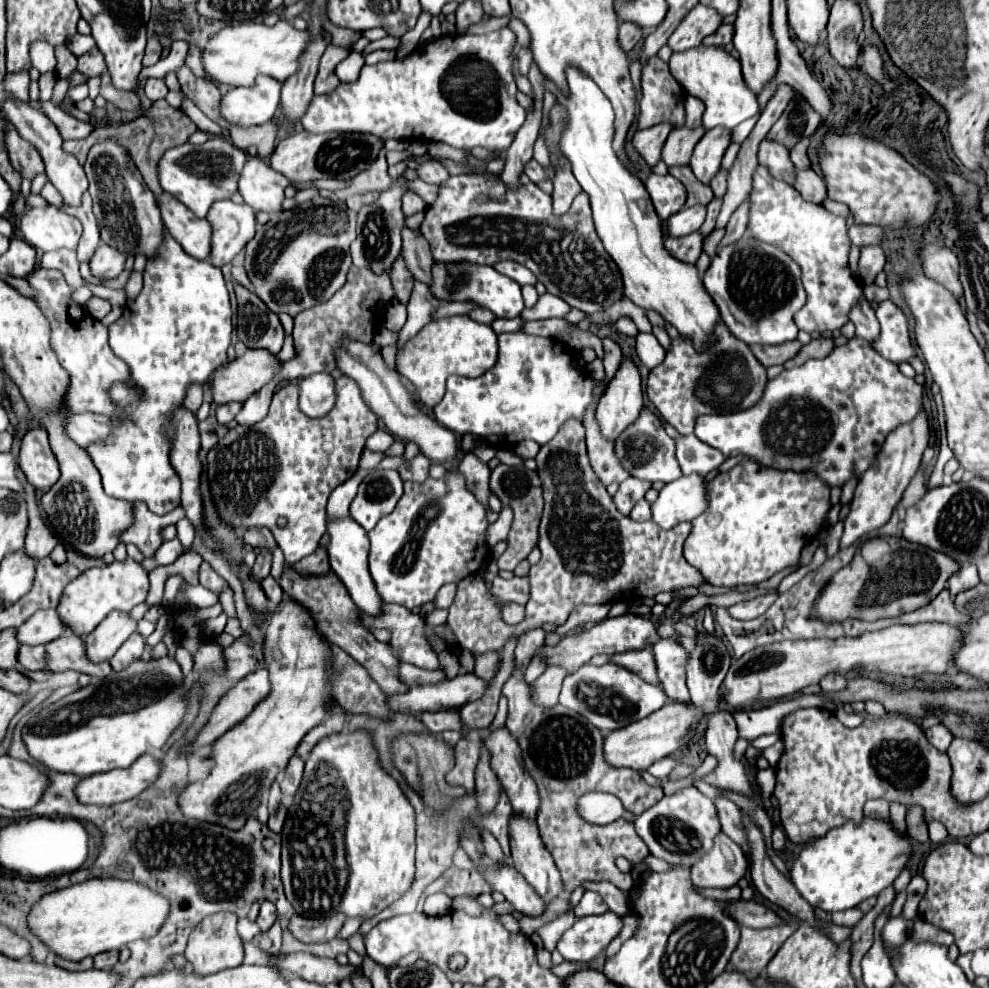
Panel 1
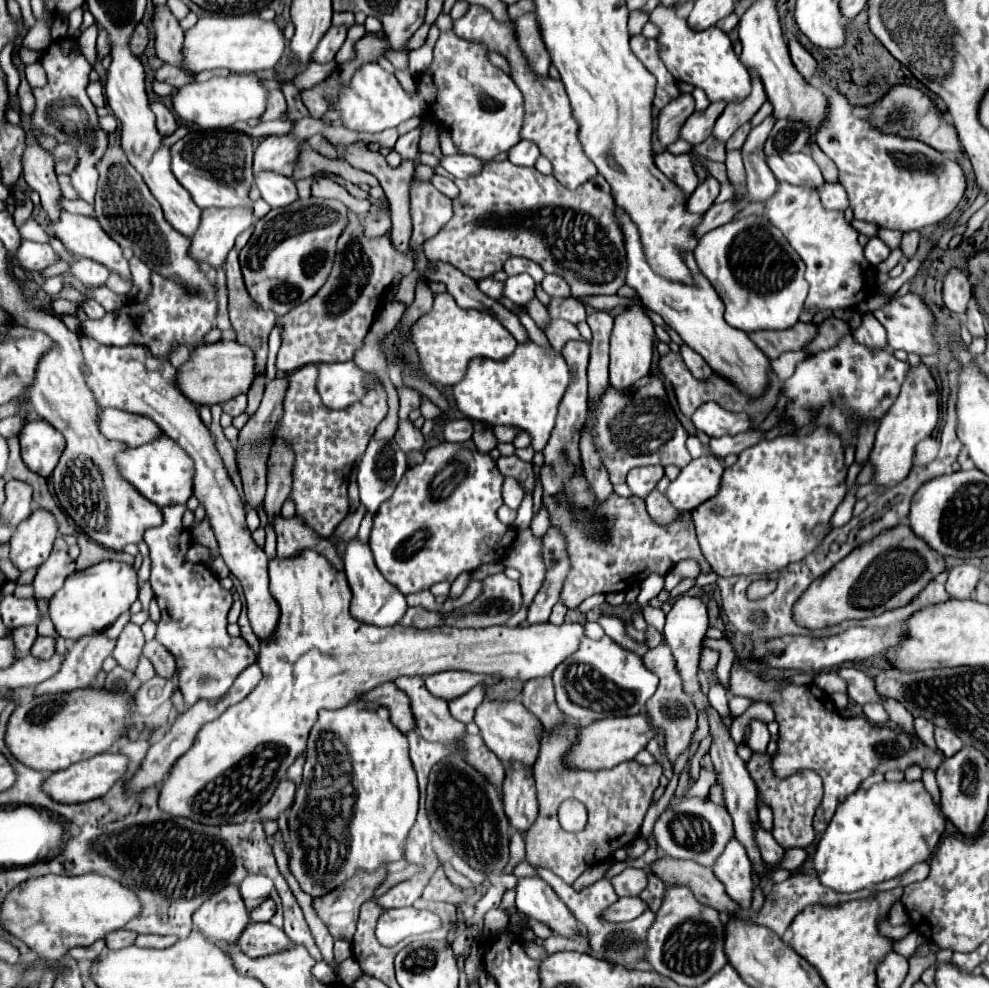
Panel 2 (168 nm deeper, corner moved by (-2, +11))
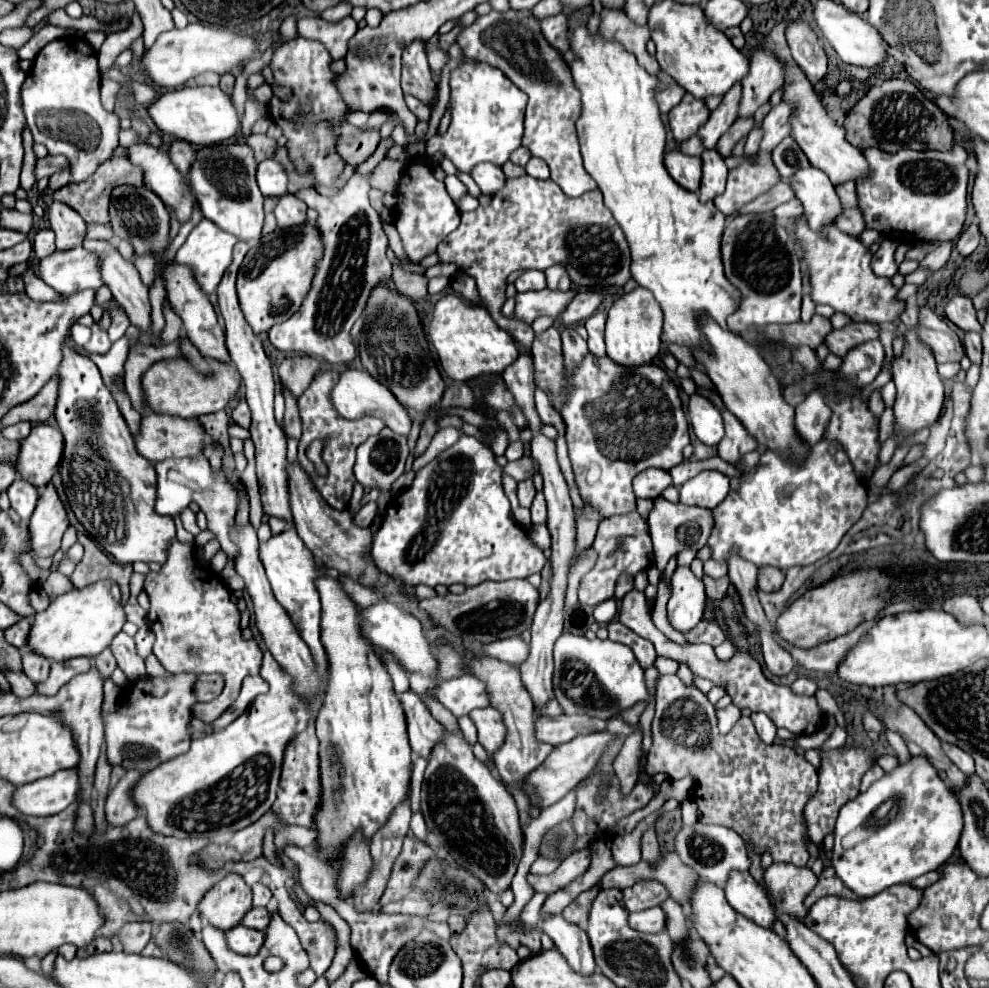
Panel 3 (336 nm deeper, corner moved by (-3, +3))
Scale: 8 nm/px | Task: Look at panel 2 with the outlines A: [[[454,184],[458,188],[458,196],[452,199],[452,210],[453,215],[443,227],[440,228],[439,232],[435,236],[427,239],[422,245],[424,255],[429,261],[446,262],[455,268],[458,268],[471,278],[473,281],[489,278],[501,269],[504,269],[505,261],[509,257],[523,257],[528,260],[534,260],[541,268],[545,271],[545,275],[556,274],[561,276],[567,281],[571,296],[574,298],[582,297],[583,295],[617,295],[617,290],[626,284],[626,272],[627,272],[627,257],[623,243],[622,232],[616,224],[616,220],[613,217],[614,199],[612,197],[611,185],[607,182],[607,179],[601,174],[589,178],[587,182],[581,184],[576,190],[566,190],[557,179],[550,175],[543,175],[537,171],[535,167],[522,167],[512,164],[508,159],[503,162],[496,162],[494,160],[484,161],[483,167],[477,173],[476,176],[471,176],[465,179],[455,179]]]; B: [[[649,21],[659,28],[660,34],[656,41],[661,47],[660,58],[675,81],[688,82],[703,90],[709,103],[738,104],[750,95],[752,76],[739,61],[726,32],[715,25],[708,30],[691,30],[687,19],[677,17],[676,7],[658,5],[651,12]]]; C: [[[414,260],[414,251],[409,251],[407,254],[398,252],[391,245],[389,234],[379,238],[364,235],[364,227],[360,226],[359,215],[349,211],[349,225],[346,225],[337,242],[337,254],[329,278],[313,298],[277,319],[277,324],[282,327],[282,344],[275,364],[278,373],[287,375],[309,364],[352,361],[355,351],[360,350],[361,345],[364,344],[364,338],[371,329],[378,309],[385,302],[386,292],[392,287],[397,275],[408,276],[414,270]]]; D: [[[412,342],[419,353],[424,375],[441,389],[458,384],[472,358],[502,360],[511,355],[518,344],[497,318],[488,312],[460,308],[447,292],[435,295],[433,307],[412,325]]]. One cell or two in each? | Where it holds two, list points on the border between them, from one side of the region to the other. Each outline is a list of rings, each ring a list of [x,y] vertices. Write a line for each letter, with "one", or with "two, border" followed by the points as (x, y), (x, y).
A: one
B: one
C: one
D: one

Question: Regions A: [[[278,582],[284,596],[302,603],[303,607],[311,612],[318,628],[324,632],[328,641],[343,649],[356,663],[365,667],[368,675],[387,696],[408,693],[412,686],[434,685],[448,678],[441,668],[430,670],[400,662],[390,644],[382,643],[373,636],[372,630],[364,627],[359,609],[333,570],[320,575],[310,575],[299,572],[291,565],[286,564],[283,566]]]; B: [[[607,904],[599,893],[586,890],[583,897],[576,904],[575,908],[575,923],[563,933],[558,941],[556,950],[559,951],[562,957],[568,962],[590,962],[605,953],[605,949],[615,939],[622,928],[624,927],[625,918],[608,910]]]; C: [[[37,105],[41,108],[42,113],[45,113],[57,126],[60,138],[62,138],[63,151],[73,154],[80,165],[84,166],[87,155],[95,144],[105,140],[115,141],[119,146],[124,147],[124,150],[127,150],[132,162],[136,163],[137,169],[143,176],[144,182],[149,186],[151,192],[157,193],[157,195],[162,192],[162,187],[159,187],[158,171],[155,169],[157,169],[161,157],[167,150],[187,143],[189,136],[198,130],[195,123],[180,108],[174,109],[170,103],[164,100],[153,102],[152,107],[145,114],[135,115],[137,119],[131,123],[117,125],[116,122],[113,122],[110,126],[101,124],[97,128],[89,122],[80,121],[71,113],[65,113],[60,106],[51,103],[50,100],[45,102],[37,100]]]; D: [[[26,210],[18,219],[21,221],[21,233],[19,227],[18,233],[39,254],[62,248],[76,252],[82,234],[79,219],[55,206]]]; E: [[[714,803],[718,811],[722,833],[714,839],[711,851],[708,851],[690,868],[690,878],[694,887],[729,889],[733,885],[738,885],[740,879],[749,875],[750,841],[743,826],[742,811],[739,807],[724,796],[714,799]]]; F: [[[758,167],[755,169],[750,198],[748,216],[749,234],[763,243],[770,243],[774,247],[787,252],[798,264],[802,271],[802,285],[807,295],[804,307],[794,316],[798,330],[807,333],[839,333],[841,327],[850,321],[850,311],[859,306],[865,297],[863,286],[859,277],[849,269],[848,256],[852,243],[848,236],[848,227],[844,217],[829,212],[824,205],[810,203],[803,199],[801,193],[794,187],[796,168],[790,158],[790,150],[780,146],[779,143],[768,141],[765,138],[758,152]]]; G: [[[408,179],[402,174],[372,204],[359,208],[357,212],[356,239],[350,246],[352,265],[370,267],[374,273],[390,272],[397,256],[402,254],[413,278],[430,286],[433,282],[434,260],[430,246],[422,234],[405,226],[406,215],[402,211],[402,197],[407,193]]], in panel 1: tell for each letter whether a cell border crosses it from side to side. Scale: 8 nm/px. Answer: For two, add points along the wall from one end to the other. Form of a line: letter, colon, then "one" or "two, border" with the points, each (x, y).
A: two, border (400, 662), (397, 676), (410, 687)
B: two, border (608, 910), (599, 914), (576, 918)
C: two, border (95, 129), (86, 136), (62, 140)
D: one
E: two, border (722, 832), (736, 844), (748, 857)
F: two, border (759, 165), (764, 166), (768, 173), (778, 181), (786, 182), (793, 186)
G: two, border (404, 225), (401, 229), (402, 253)

